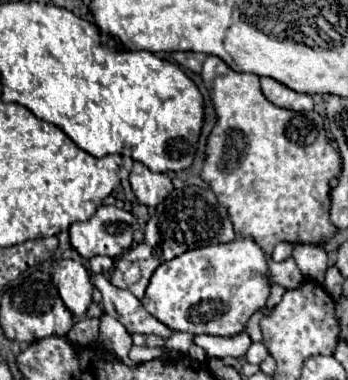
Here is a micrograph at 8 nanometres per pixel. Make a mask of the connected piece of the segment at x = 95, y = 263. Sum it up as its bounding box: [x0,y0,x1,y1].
[88,256,114,274]

